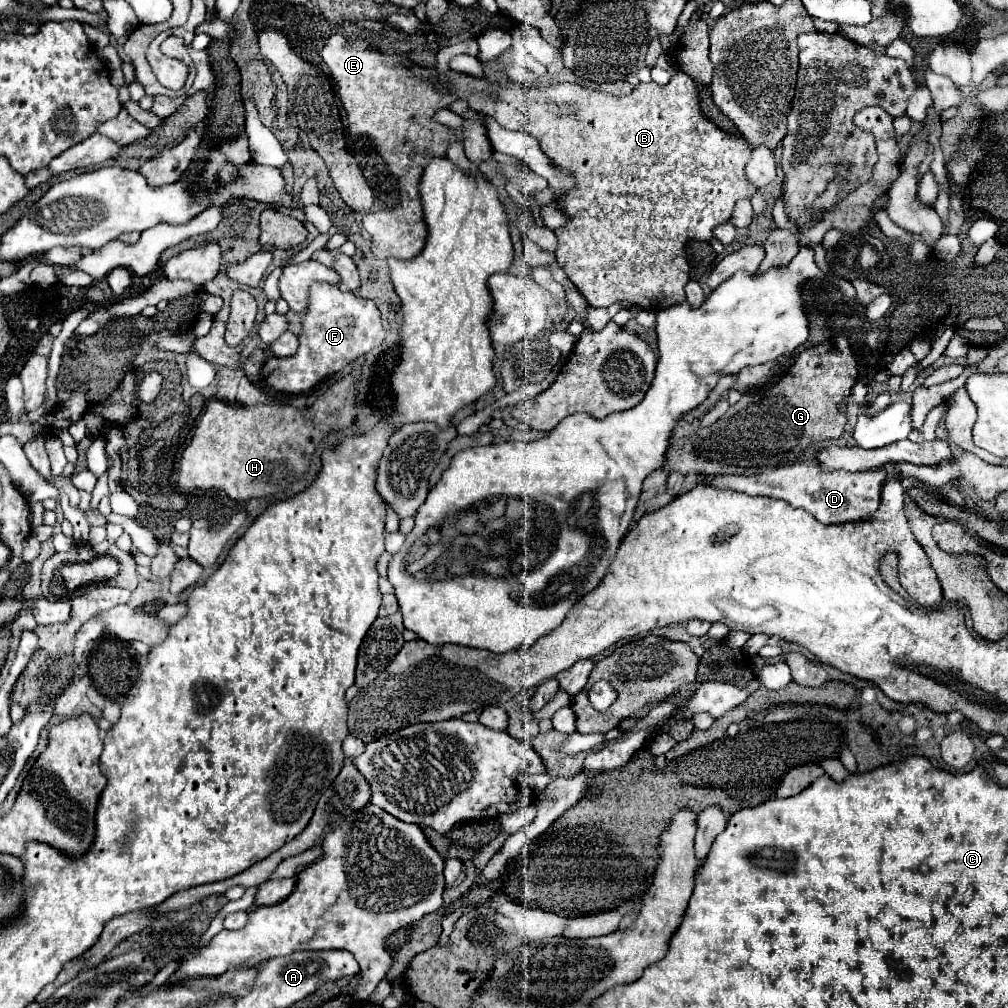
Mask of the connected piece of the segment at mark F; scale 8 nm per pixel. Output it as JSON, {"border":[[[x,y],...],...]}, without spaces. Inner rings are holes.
{"border":[[[314,283],[310,287],[310,303],[306,317],[302,321],[300,347],[292,357],[272,357],[264,363],[262,377],[268,387],[286,393],[306,393],[324,377],[342,371],[346,365],[354,363],[358,357],[366,355],[378,347],[386,331],[380,321],[380,311],[370,299],[362,299],[354,293],[344,293],[328,283]]]}

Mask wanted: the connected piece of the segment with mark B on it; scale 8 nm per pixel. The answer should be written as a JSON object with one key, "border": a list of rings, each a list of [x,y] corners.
{"border":[[[446,71],[446,75],[452,79],[452,85],[442,85],[440,81],[436,81],[438,87],[442,87],[448,93],[454,93],[456,99],[464,99],[470,109],[476,109],[478,113],[490,115],[504,129],[524,131],[524,133],[532,135],[534,139],[538,139],[538,143],[540,143],[542,151],[548,155],[548,159],[556,167],[562,167],[562,171],[568,171],[574,177],[574,189],[570,189],[570,193],[566,193],[566,197],[556,199],[558,207],[568,217],[568,221],[554,231],[556,237],[558,237],[556,257],[558,257],[558,265],[564,269],[568,279],[578,287],[578,291],[586,297],[586,301],[592,307],[610,307],[616,301],[628,301],[628,303],[634,303],[634,305],[638,305],[638,307],[642,307],[646,311],[662,311],[662,309],[668,309],[672,305],[682,303],[686,299],[684,297],[684,285],[689,281],[689,265],[686,260],[684,245],[690,239],[710,241],[712,229],[716,225],[720,225],[720,223],[730,221],[734,203],[738,199],[752,197],[756,193],[756,187],[750,185],[750,181],[746,181],[746,177],[744,177],[744,167],[750,161],[752,149],[746,145],[746,141],[742,137],[734,137],[734,135],[724,133],[720,127],[716,127],[710,119],[706,119],[702,115],[700,99],[698,99],[698,91],[694,87],[694,81],[686,73],[682,73],[682,71],[678,71],[672,77],[672,81],[668,85],[664,85],[664,87],[654,83],[654,81],[652,83],[640,83],[638,89],[634,89],[630,95],[622,95],[622,97],[614,97],[610,93],[600,93],[600,91],[590,91],[590,89],[580,87],[576,83],[558,83],[558,85],[552,85],[552,87],[522,89],[516,83],[510,85],[510,87],[502,87],[502,85],[492,83],[488,79],[476,79],[476,77],[460,75],[460,73],[454,73],[454,71]]]}

